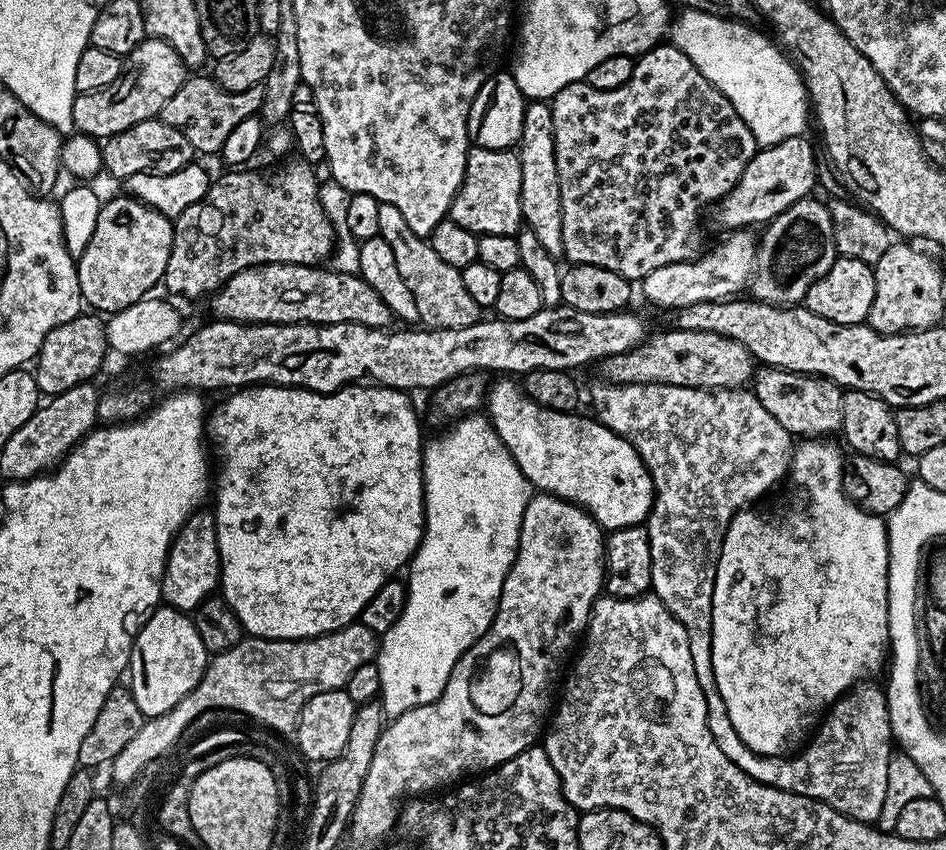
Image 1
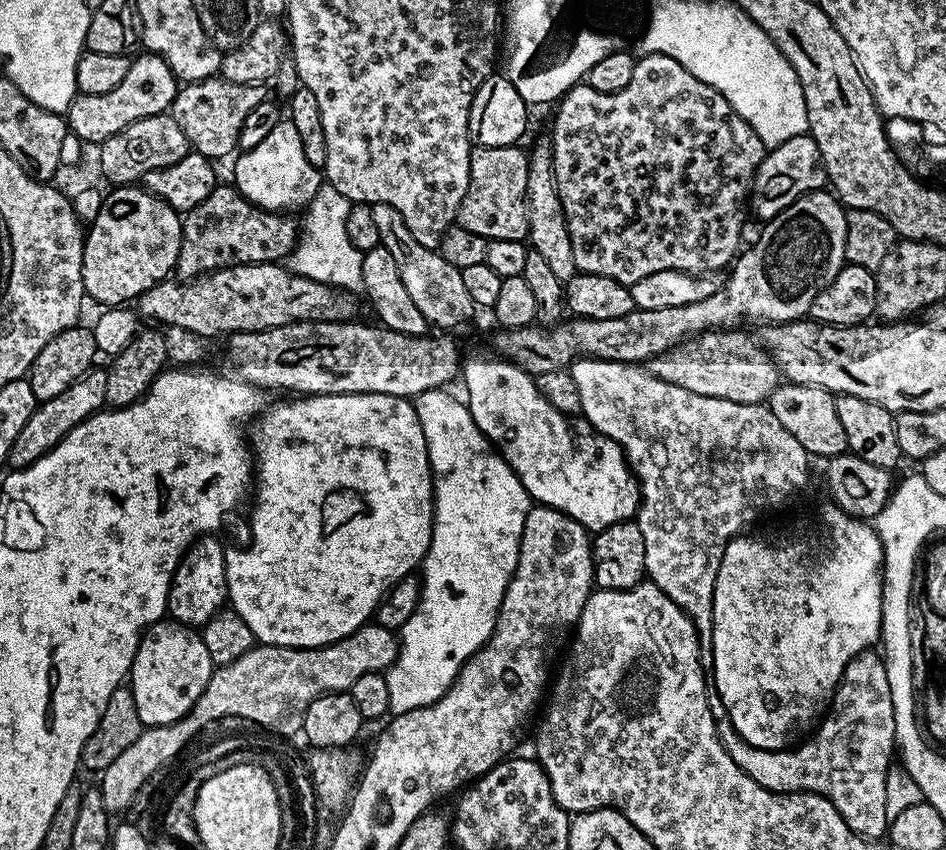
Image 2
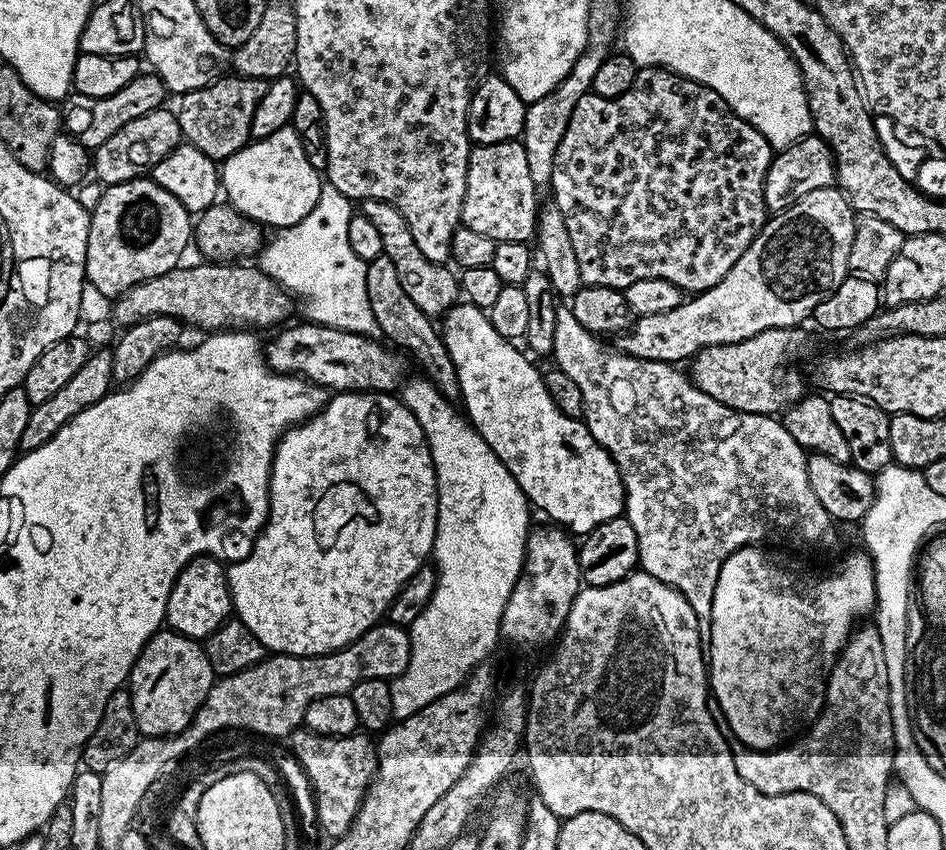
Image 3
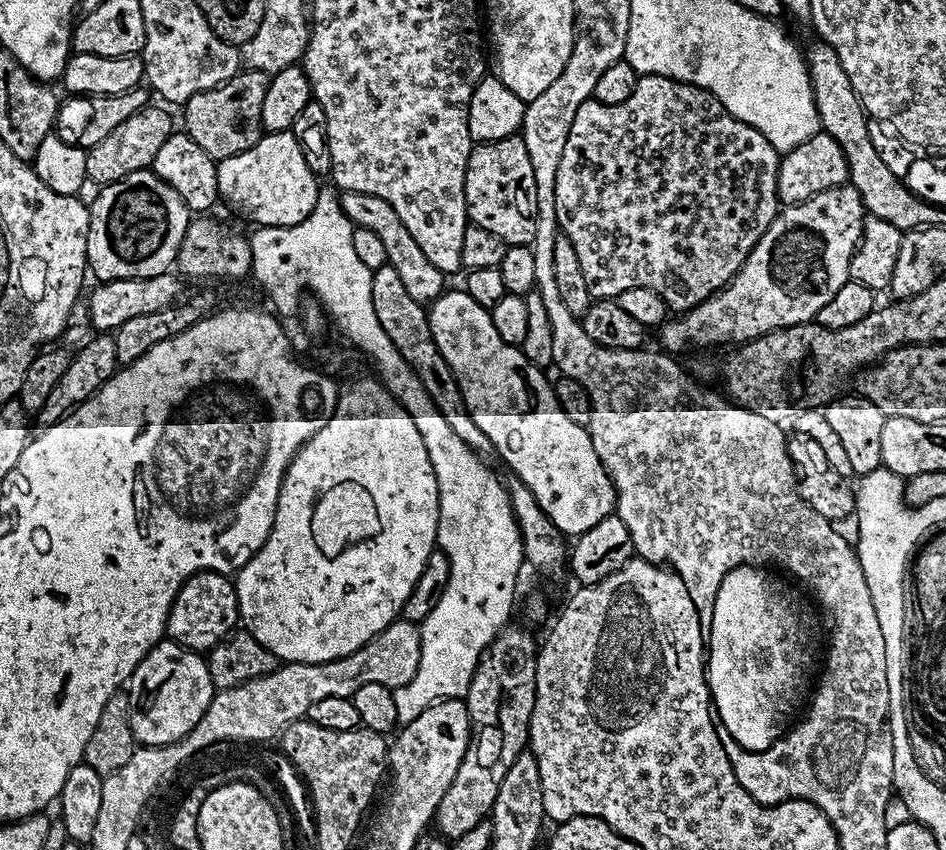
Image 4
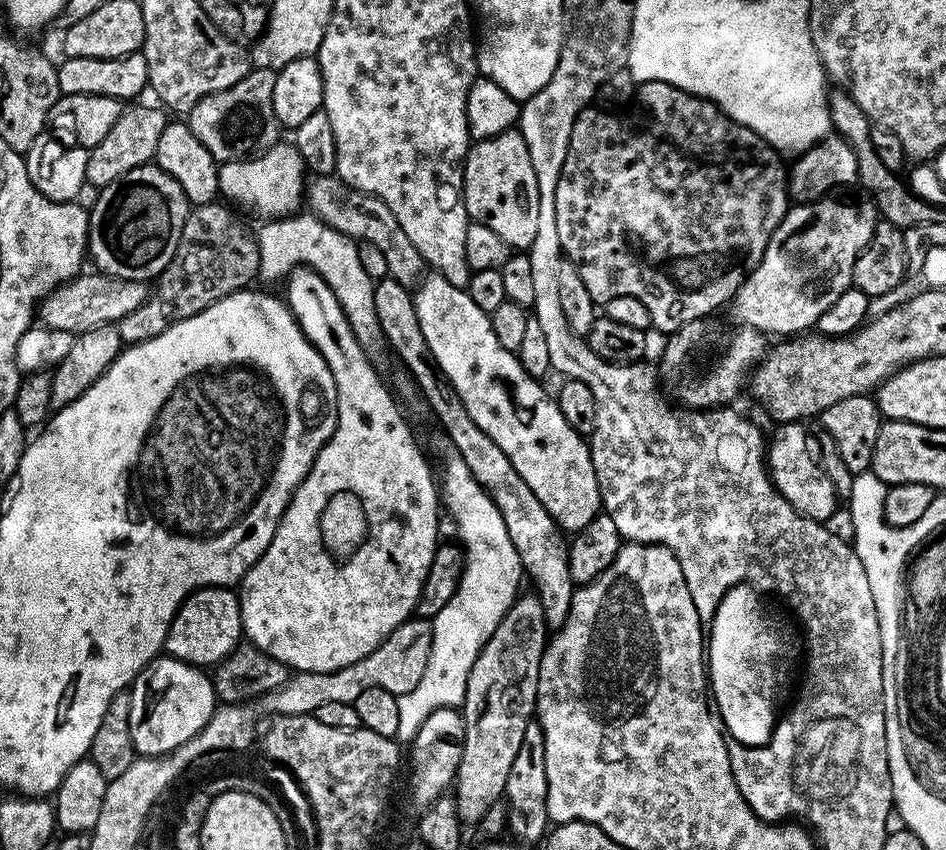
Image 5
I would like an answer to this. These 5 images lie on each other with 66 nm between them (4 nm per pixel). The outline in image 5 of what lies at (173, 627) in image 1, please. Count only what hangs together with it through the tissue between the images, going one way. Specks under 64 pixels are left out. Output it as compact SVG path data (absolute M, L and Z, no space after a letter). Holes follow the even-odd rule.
M161 654L139 672L130 685L130 734L137 749L168 750L185 741L218 707L212 677L205 669Z

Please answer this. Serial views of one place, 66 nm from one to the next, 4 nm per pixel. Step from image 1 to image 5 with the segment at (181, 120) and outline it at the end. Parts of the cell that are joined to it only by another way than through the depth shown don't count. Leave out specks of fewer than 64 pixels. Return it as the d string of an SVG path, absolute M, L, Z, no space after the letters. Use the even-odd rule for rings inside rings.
M253 67L242 82L234 82L234 86L199 100L186 114L188 129L218 162L243 160L265 145L277 143L281 139L282 125L274 114L275 81L273 69ZM260 128L268 128L264 132L265 141L260 137Z

